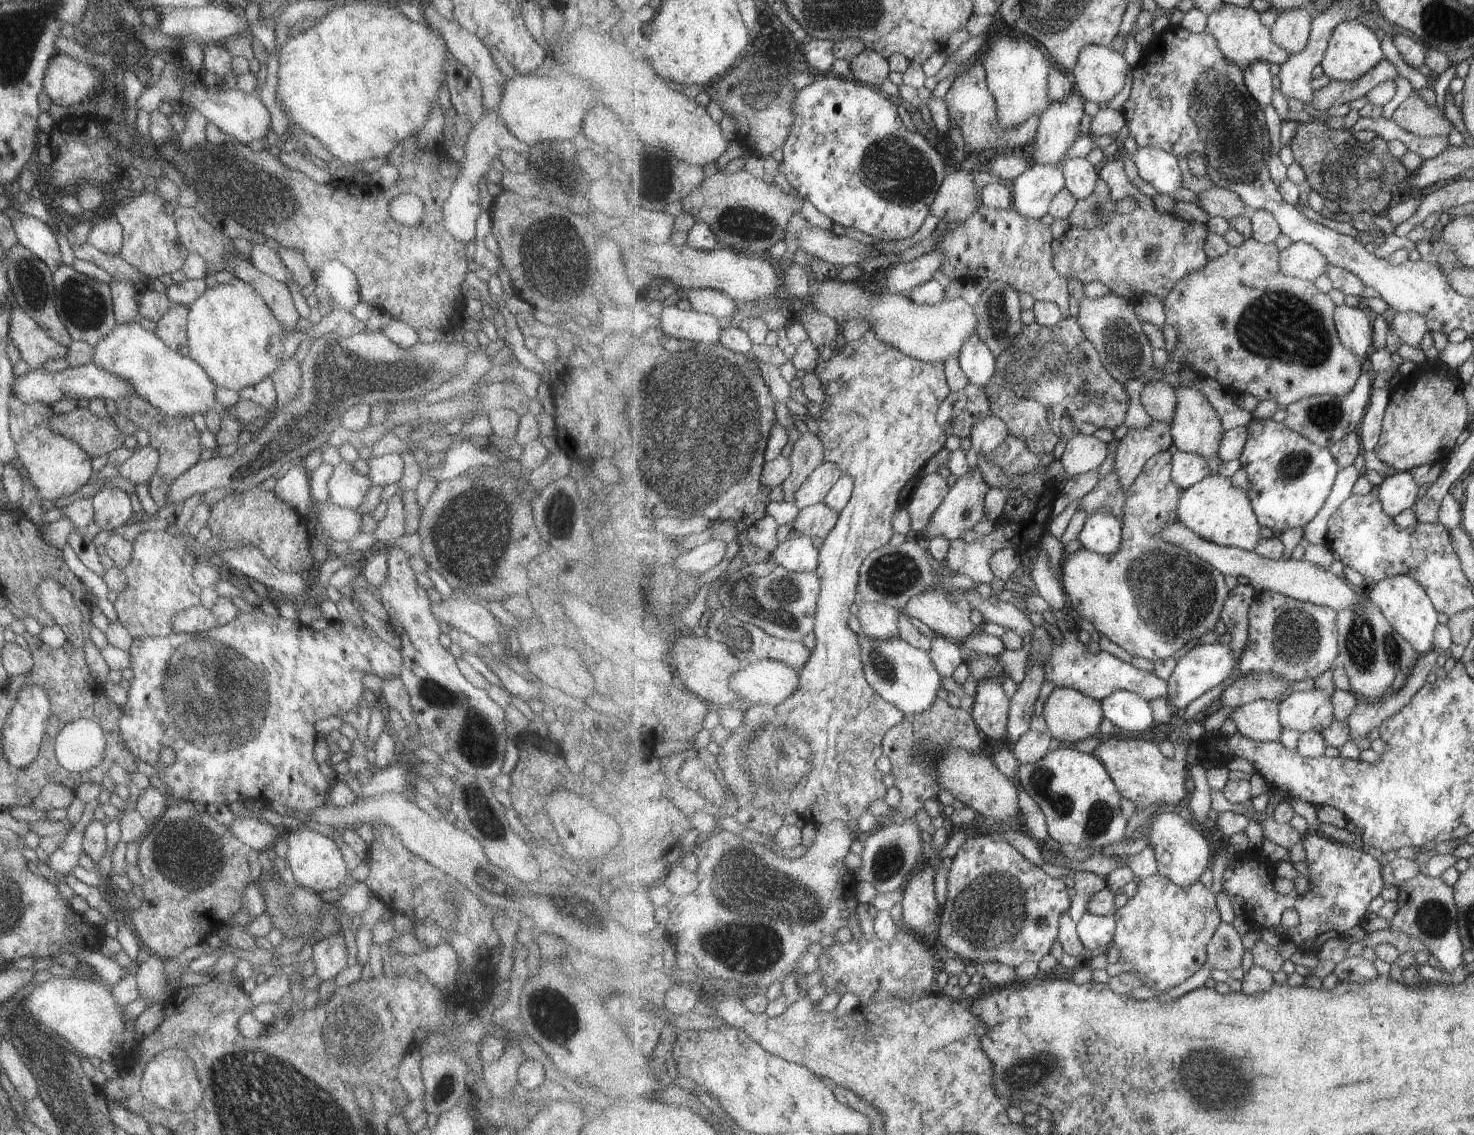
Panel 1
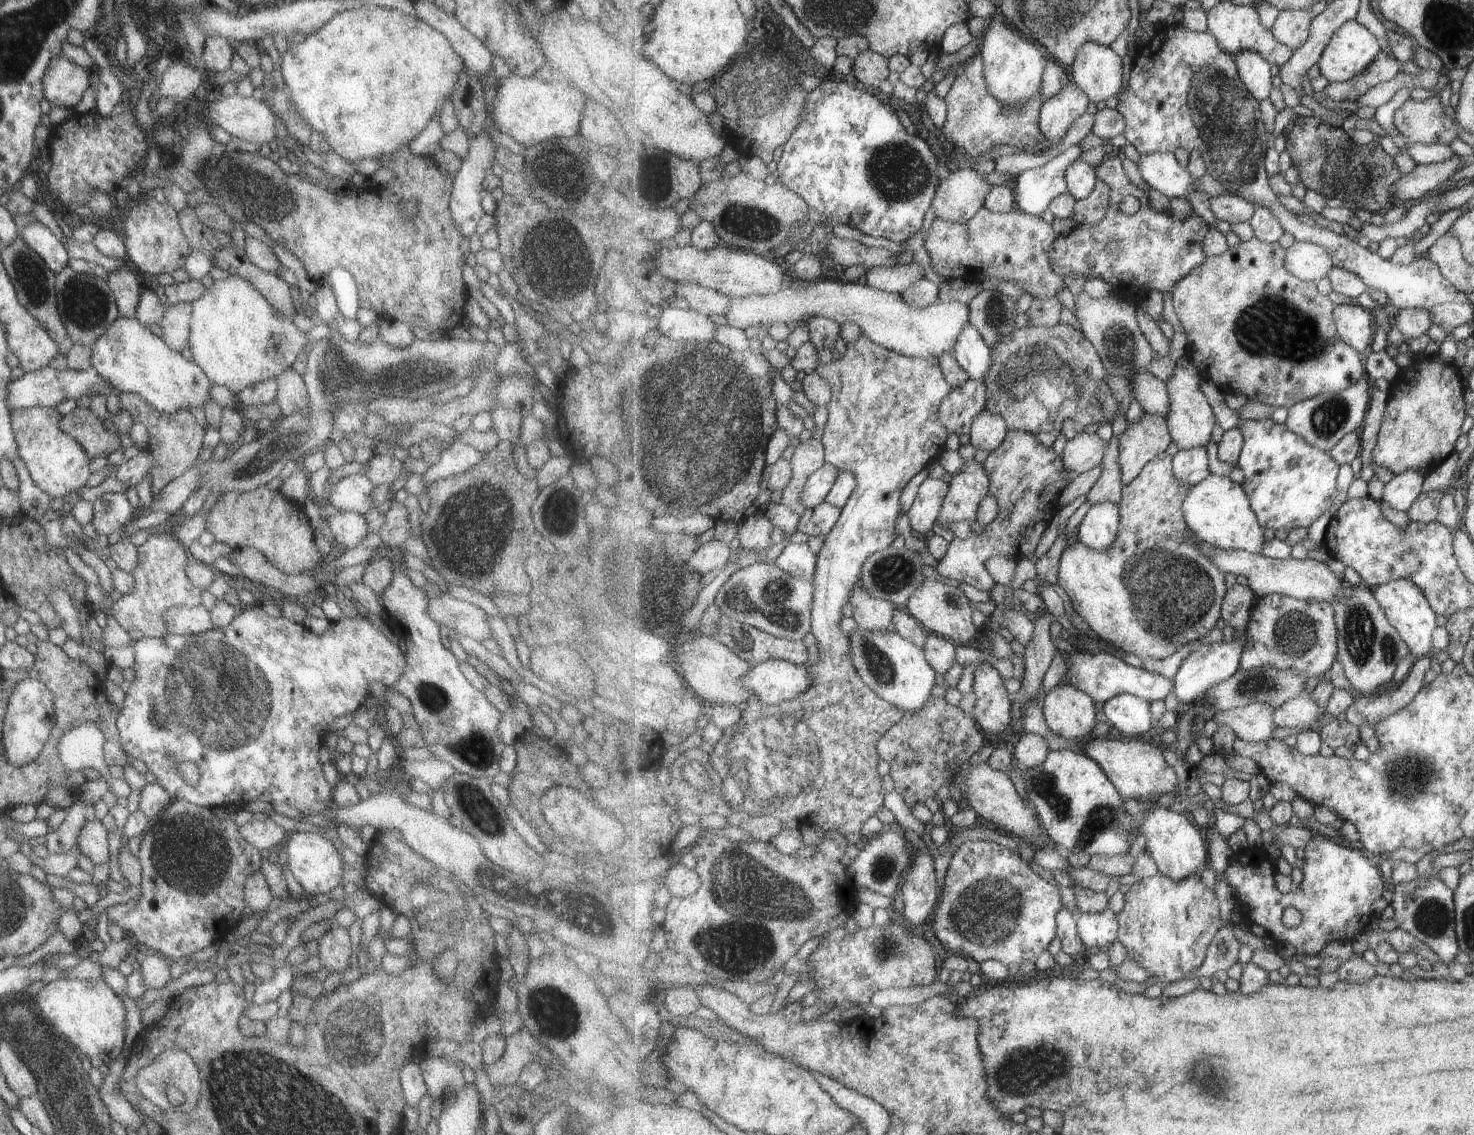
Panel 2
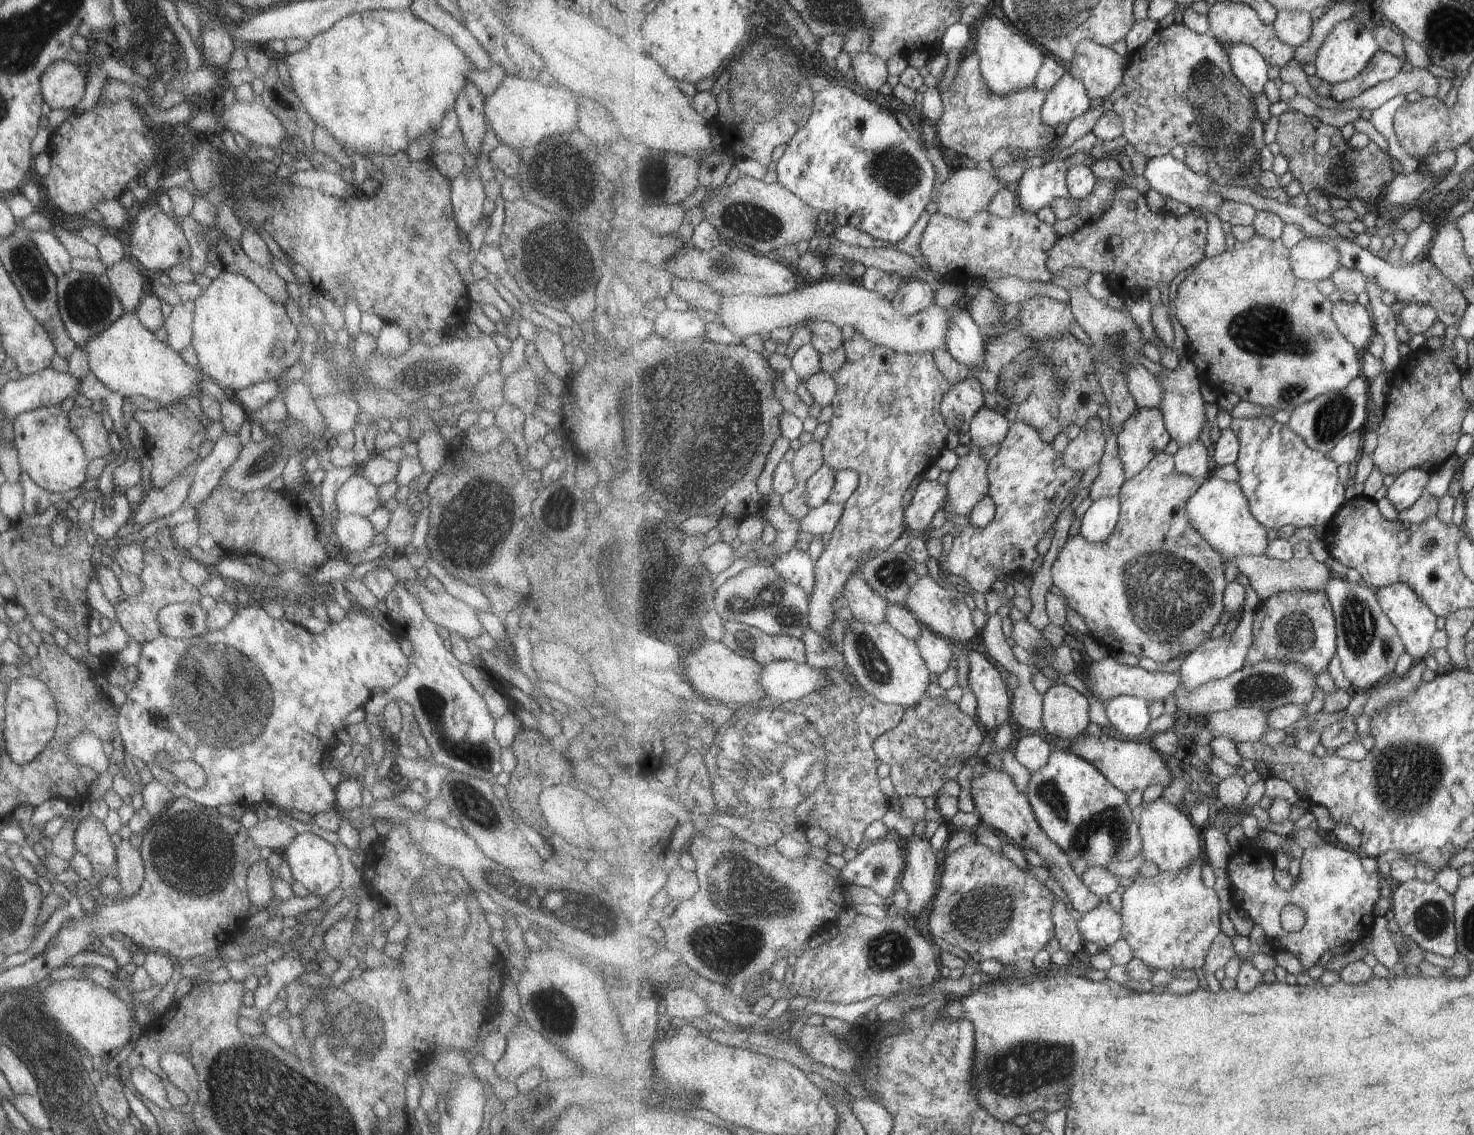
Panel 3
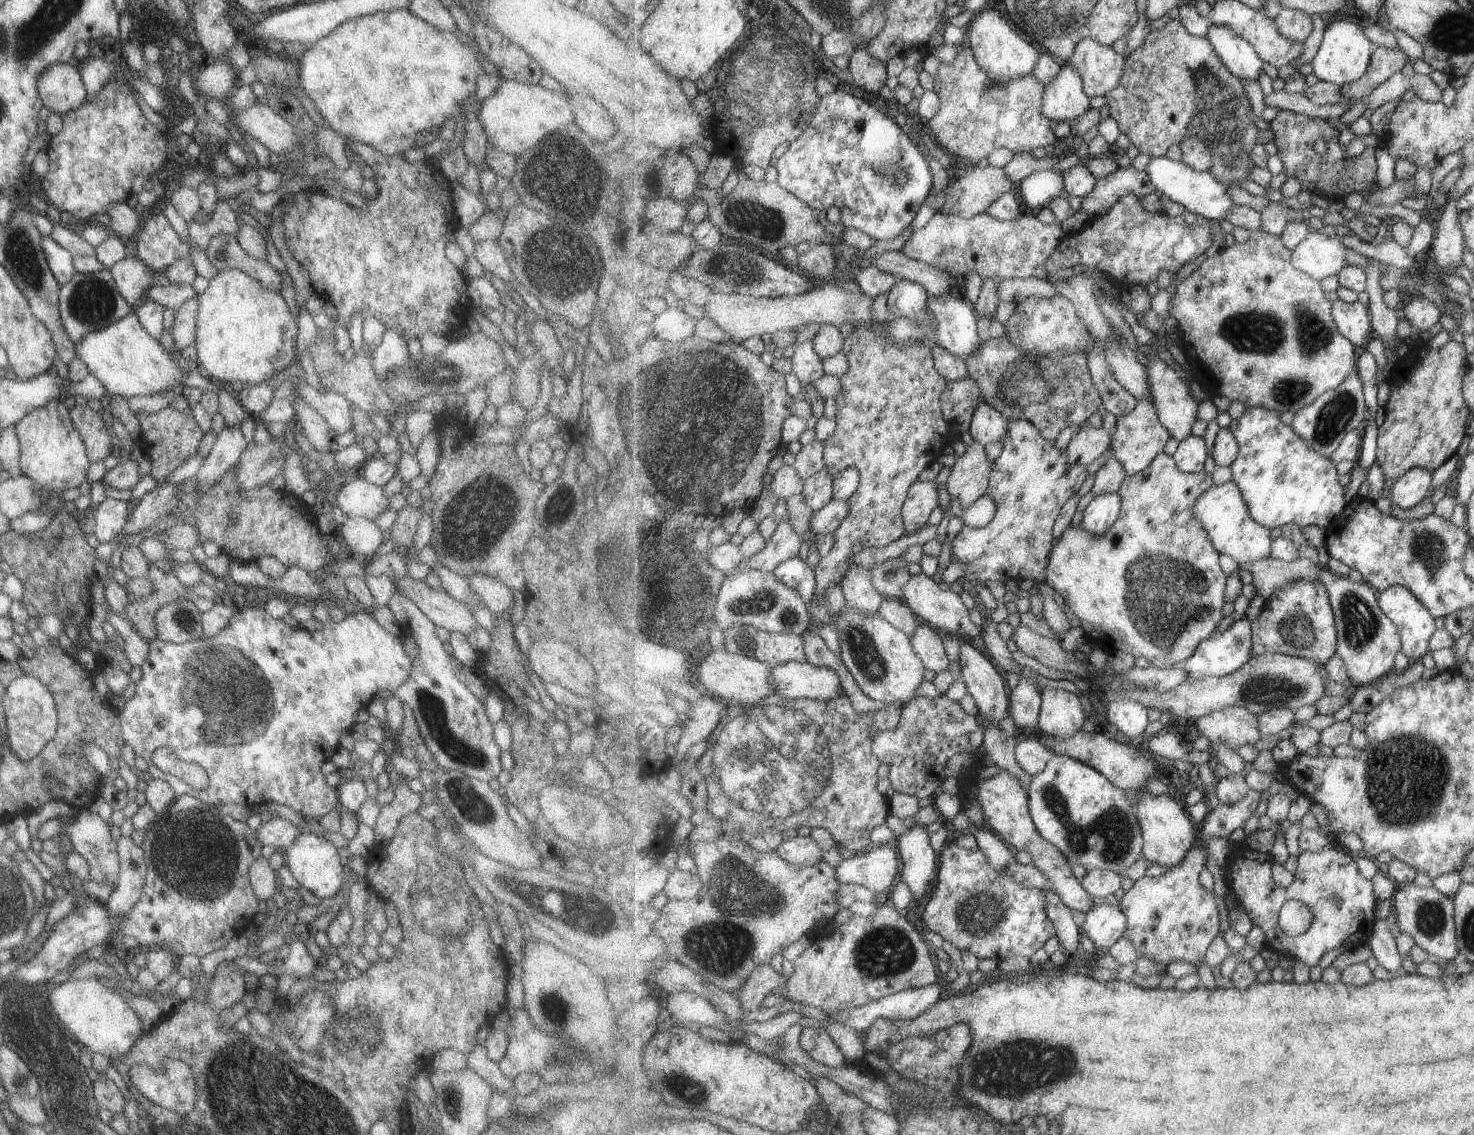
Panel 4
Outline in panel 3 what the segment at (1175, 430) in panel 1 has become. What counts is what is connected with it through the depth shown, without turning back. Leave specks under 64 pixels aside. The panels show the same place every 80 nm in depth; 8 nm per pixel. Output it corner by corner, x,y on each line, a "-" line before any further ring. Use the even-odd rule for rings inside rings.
1182,357
1177,368
1163,367
1158,375
1159,382
1165,388
1163,406
1161,406
1160,410
1165,416
1167,431
1179,447
1187,446
1187,444
1193,444
1193,442
1200,440
1201,430
1203,430
1206,422
1209,423
1207,416
1205,416
1205,404
1207,402
1202,394
1202,385
1197,368
1198,366
1191,362
1189,358

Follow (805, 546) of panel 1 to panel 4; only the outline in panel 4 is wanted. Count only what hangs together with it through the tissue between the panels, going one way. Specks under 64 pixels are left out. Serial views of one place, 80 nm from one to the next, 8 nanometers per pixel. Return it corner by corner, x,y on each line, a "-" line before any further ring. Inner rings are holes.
793,557
775,570
774,575
786,587
796,590
808,604
816,596
816,569
813,570
807,562
799,557

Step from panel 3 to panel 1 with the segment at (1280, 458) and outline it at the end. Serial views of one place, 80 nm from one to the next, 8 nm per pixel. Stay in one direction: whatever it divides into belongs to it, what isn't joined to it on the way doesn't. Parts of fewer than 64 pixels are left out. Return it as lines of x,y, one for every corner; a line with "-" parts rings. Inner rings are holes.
1254,419
1246,428
1249,437
1240,463
1250,481
1250,488
1247,492
1259,524
1271,529
1274,533
1281,534
1293,528
1304,528
1319,515
1325,506
1325,502
1335,486
1335,480
1338,480
1337,474
1341,472
1342,467
1329,449
1320,448
1301,433
1289,429
1284,422

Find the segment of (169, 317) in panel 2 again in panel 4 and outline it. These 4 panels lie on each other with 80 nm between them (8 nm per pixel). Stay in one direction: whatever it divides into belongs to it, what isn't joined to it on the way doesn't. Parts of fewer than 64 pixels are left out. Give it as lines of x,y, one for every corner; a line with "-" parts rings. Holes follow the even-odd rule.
195,297
183,302
174,311
173,322
167,330
173,341
174,352
180,352
193,343
196,311
197,300
195,300

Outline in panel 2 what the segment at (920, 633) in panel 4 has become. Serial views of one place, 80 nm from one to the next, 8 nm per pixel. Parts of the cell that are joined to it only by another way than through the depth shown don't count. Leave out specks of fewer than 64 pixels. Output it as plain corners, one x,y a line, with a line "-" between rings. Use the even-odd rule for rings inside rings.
931,633
924,650
934,670
943,676
958,663
958,646
946,637

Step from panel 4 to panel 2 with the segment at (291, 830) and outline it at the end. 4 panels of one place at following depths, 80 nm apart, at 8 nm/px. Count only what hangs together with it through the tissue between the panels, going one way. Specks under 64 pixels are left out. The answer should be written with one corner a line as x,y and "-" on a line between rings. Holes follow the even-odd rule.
269,819
263,820
263,822
249,820
249,822
237,826
237,832
243,841
259,852
263,850
268,852
283,846
284,840
287,840
289,834

